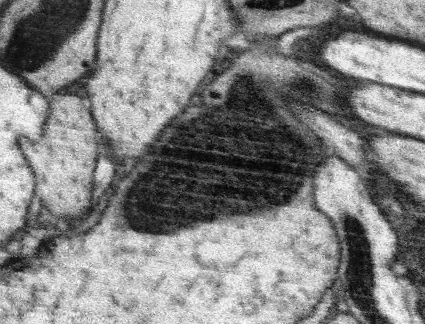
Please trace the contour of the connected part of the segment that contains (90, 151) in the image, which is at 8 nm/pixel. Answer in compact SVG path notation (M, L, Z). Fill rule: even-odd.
M76 95L55 96L51 101L51 111L52 115L48 115L48 125L44 127L44 137L38 143L22 139L20 147L24 147L24 155L28 155L28 159L32 159L32 167L36 167L35 176L38 181L35 194L43 207L56 219L83 219L92 197L90 181L98 157L98 131L90 111L84 109L82 99Z

